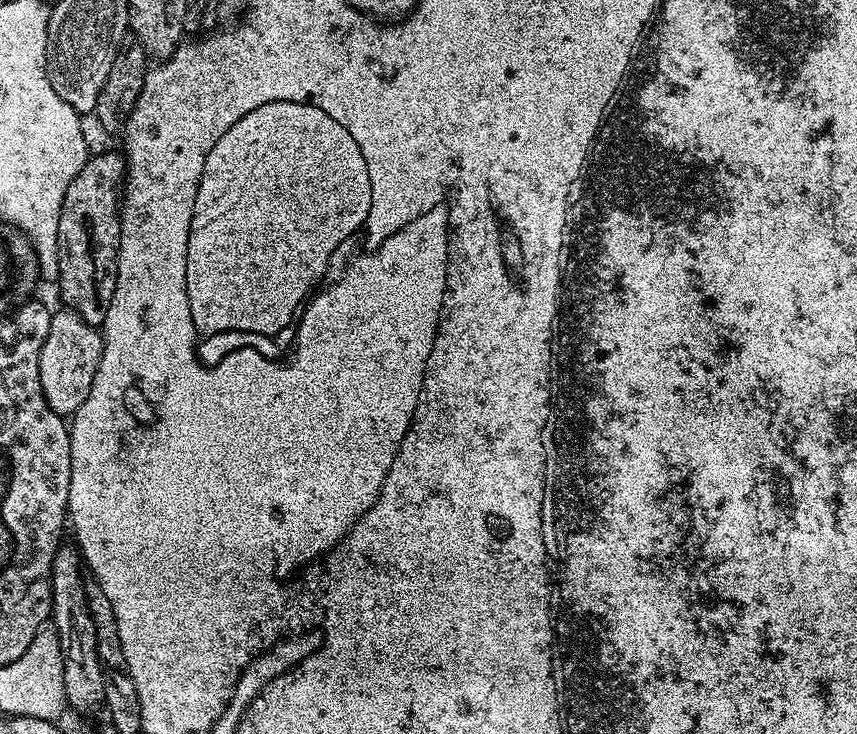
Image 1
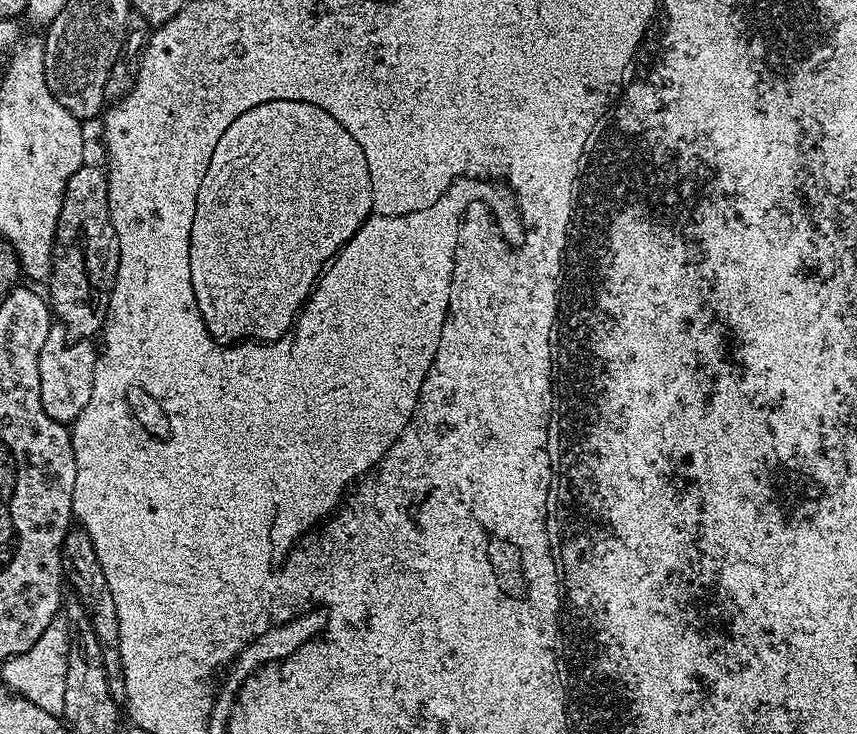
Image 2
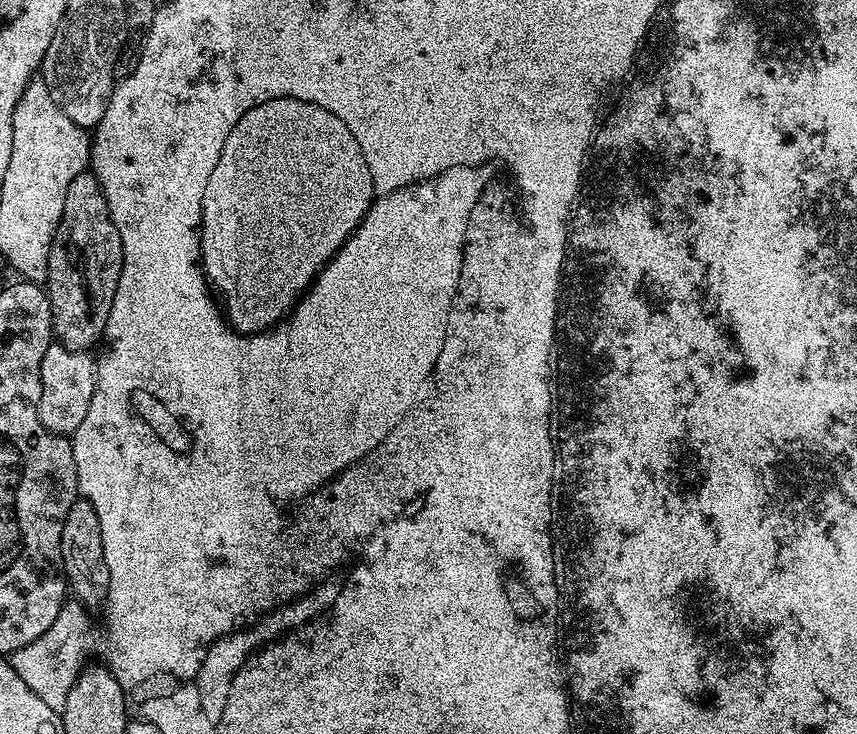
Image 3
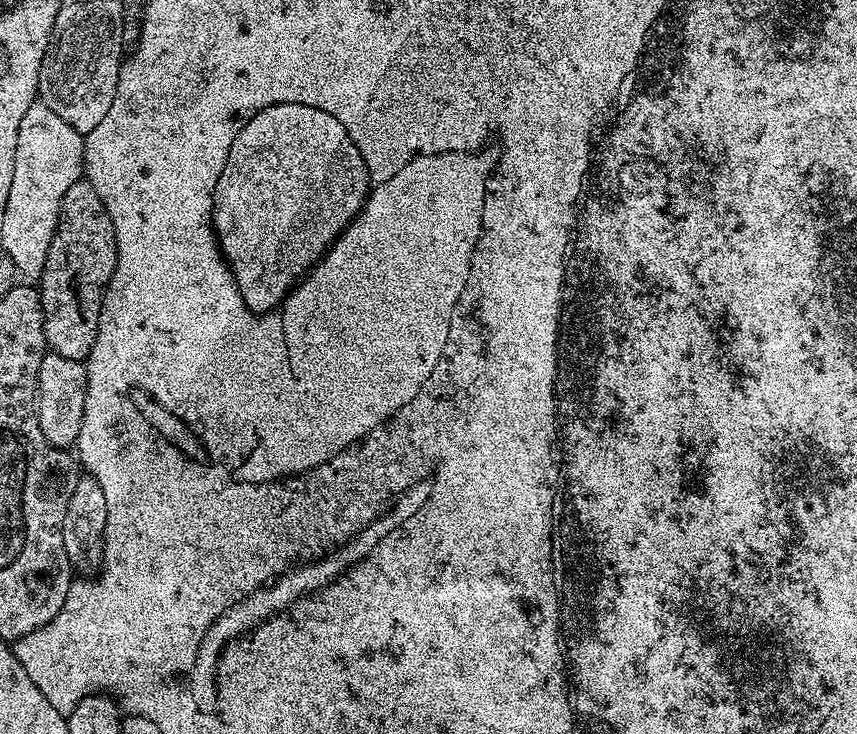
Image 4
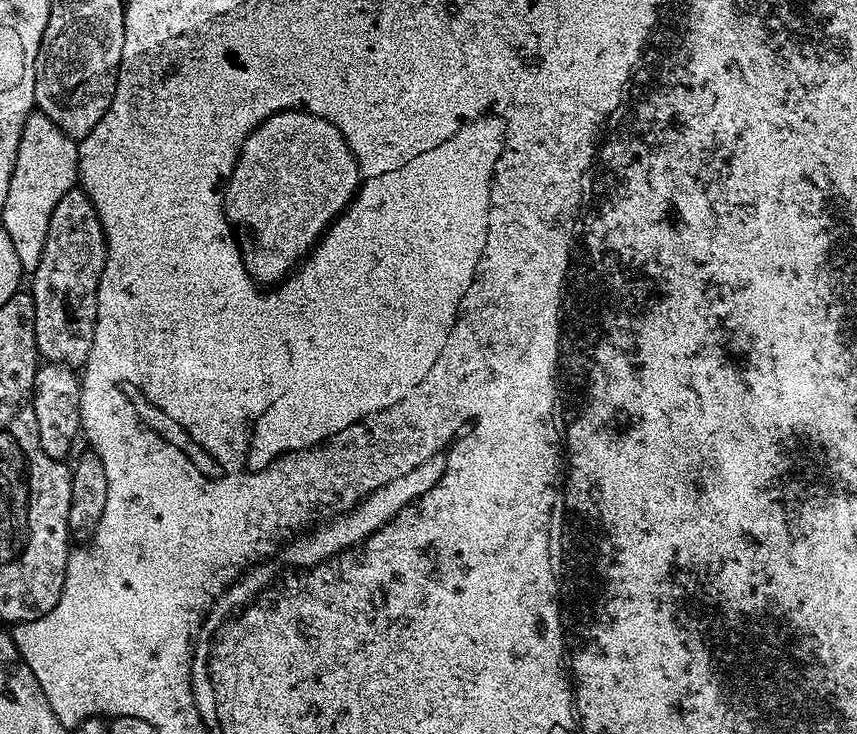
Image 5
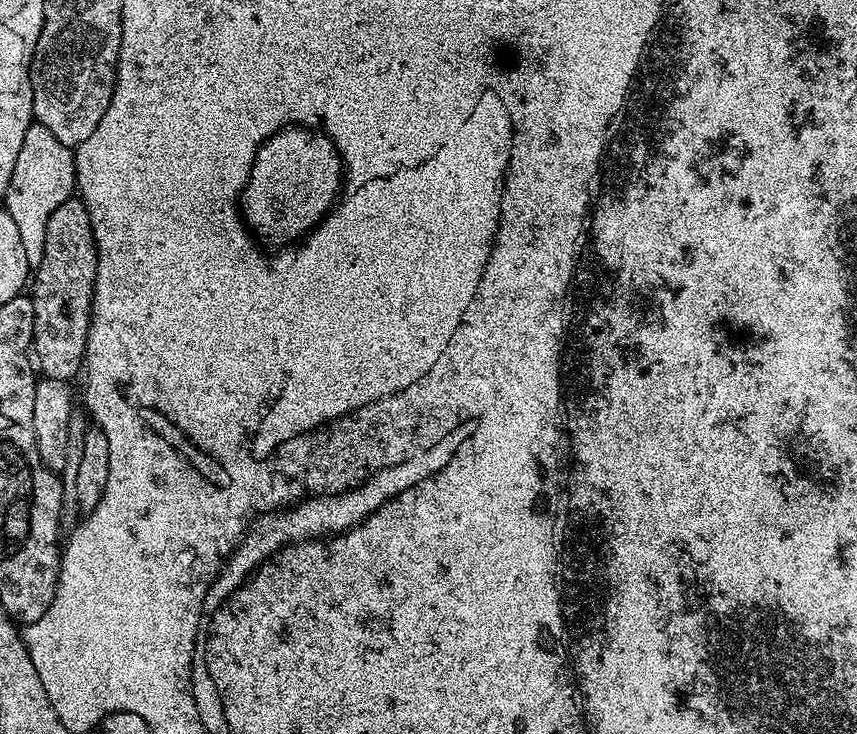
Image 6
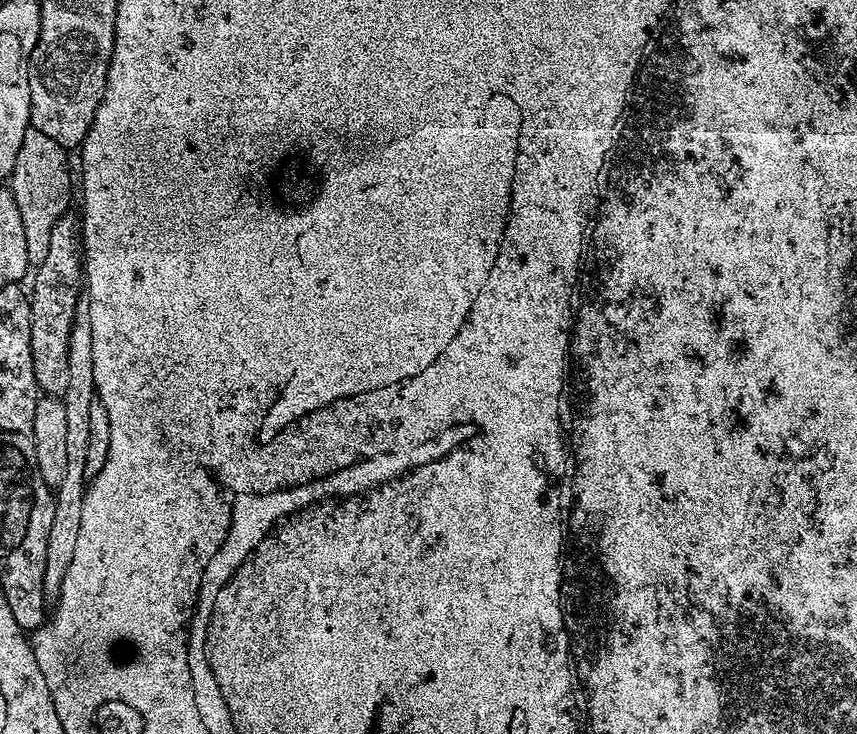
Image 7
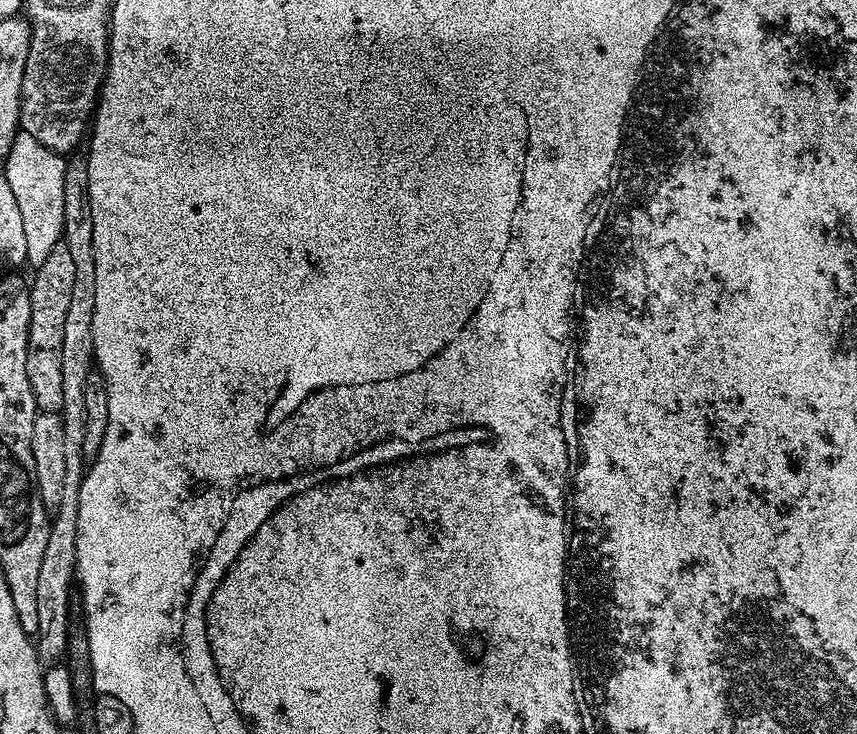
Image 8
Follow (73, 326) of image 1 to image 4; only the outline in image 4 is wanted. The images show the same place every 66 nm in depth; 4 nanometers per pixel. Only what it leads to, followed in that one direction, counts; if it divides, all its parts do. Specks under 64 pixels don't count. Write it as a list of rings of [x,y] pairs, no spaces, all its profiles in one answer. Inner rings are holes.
[[[51,350],[45,351],[42,366],[38,366],[36,375],[36,417],[38,426],[42,426],[42,434],[46,434],[46,442],[55,448],[71,449],[78,438],[78,430],[82,430],[82,414],[86,410],[86,386],[88,370],[83,360],[62,358],[62,354]]]

